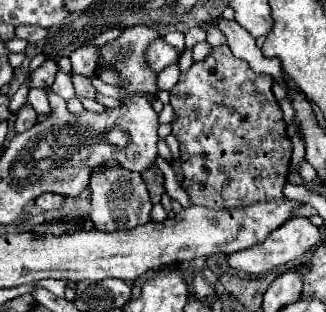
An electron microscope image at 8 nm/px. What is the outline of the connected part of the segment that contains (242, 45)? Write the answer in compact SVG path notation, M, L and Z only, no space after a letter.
M218 17L218 19L212 19L212 25L226 35L226 43L232 49L232 53L238 59L248 61L248 65L254 73L266 73L266 75L272 75L274 79L282 79L280 61L264 57L262 51L256 47L254 37L246 29L242 29L236 21Z

